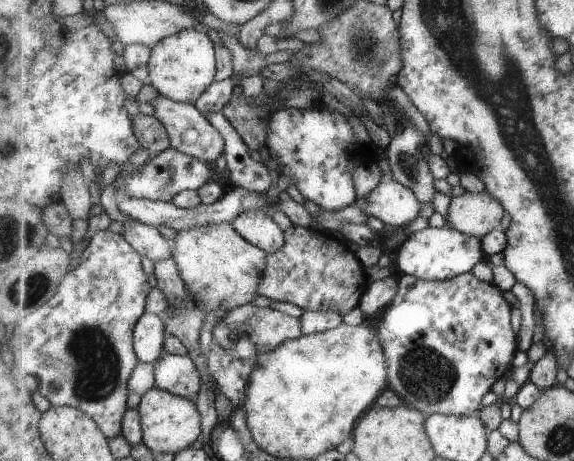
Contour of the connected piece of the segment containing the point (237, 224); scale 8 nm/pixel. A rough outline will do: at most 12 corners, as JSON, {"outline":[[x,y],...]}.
{"outline":[[264,209],[244,211],[232,224],[269,254],[285,245],[286,231]]}

